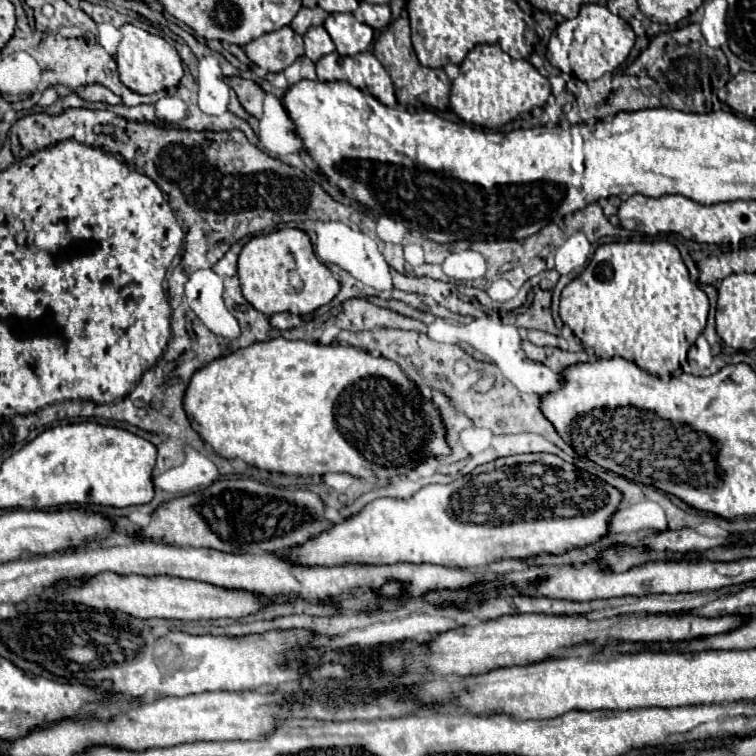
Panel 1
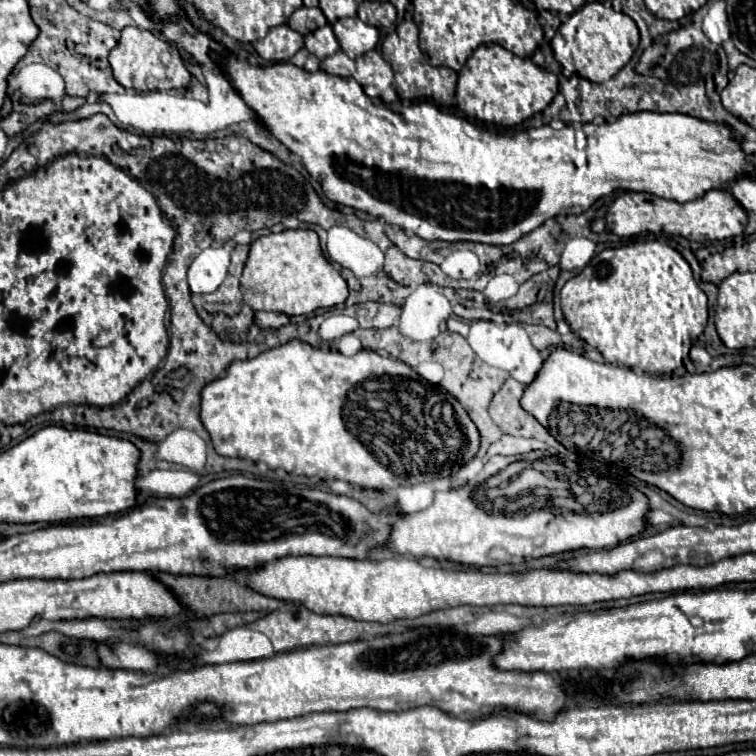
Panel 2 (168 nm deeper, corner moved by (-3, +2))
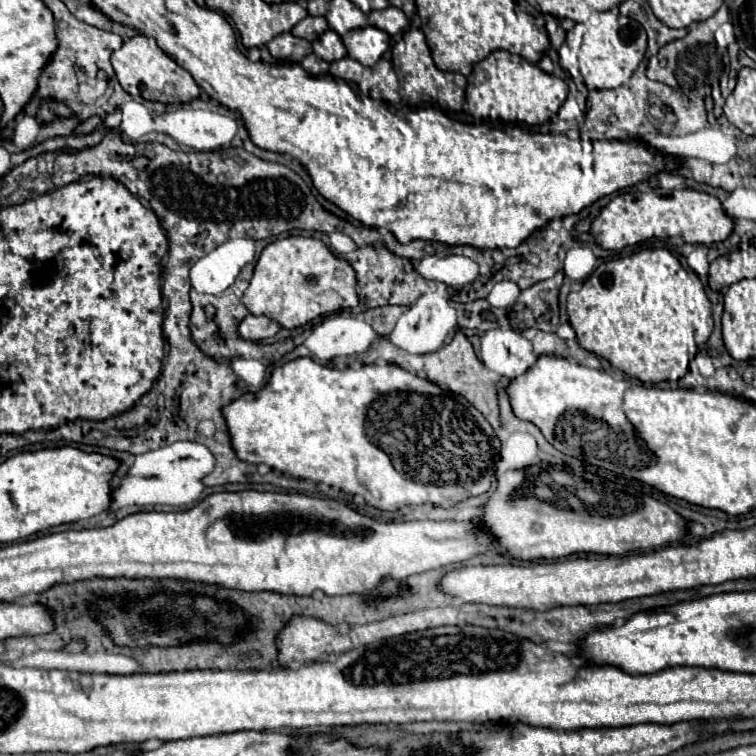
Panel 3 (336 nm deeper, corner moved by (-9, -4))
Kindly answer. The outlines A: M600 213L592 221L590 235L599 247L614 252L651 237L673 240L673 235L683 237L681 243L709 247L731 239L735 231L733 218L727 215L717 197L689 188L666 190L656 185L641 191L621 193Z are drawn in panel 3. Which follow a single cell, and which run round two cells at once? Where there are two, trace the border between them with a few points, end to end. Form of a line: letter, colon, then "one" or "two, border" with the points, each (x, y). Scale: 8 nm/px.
A: one

